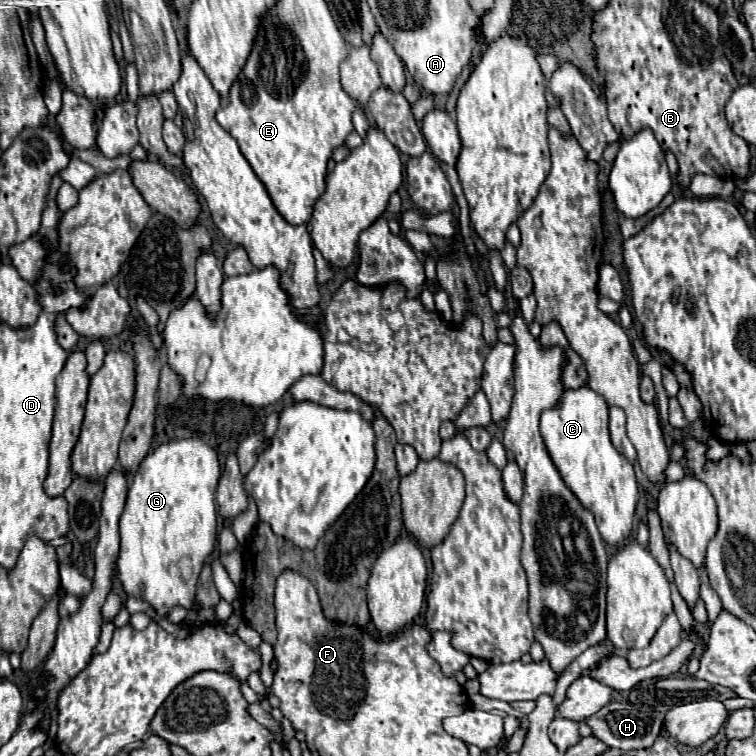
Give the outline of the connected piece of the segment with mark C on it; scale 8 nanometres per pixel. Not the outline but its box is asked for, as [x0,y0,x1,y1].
[540,386,639,546]

